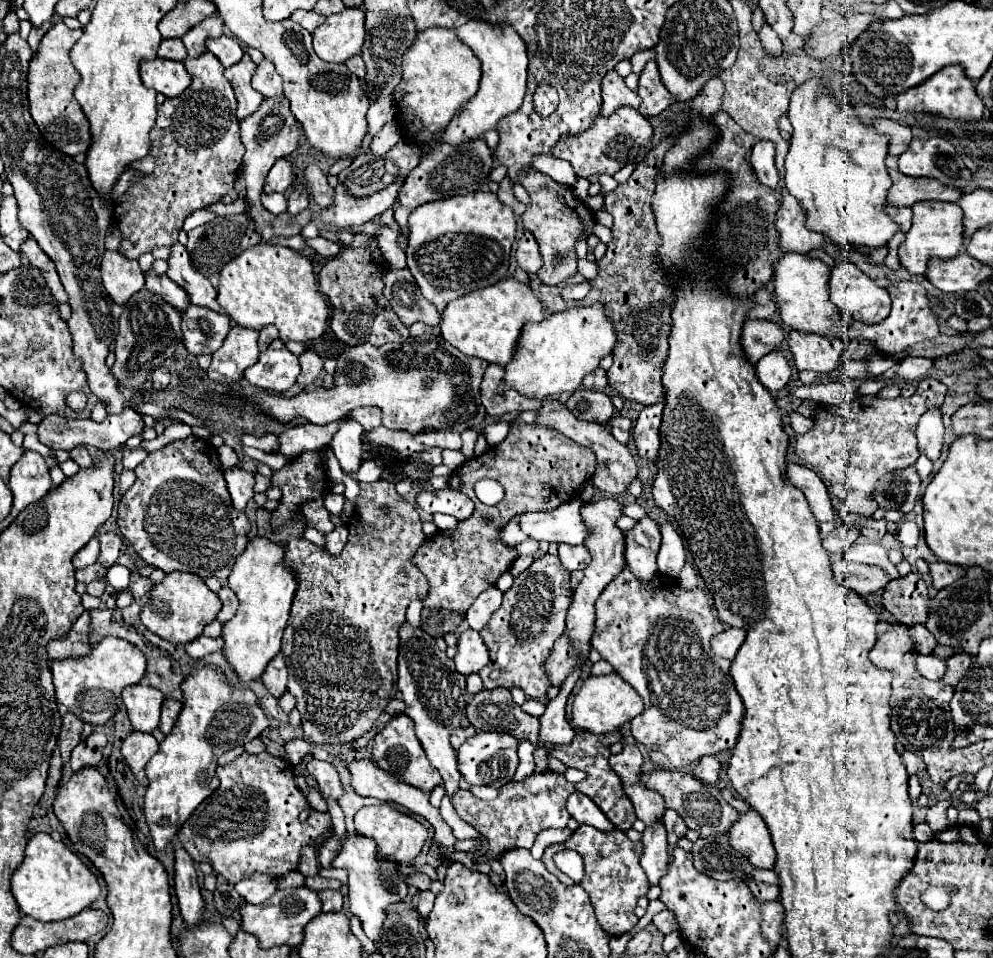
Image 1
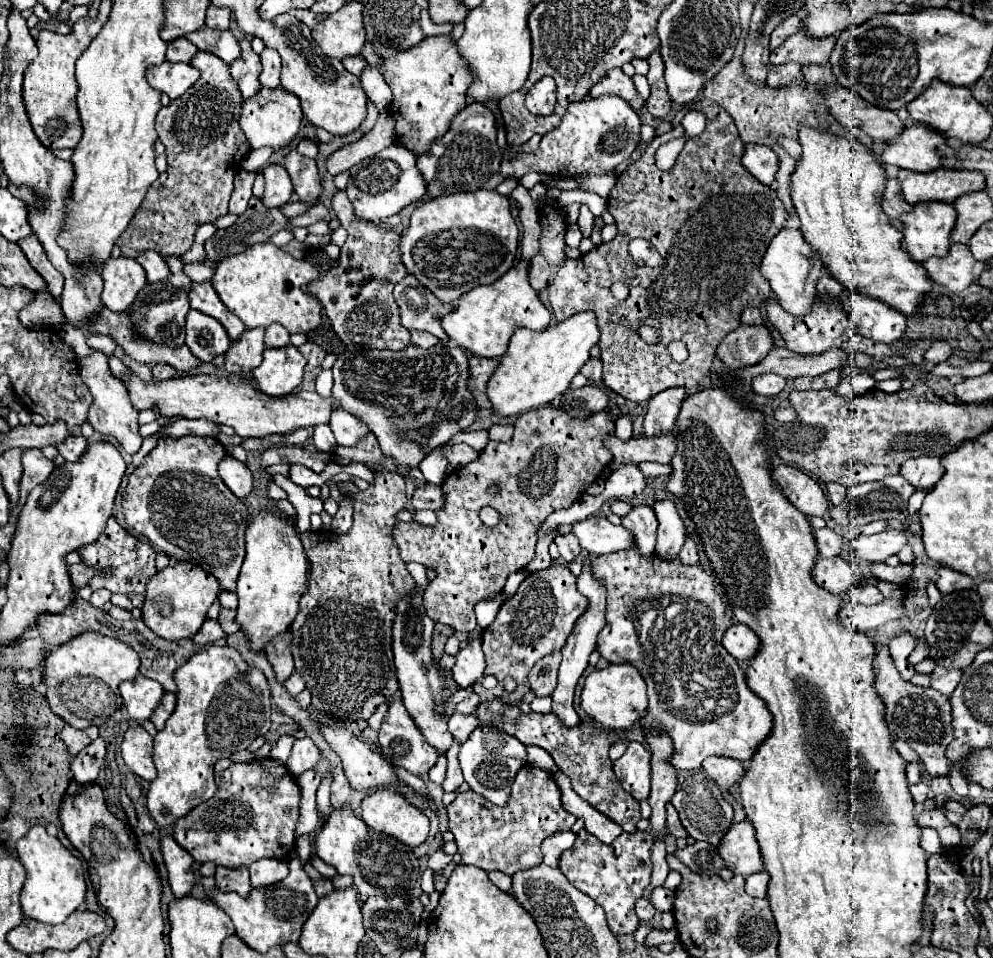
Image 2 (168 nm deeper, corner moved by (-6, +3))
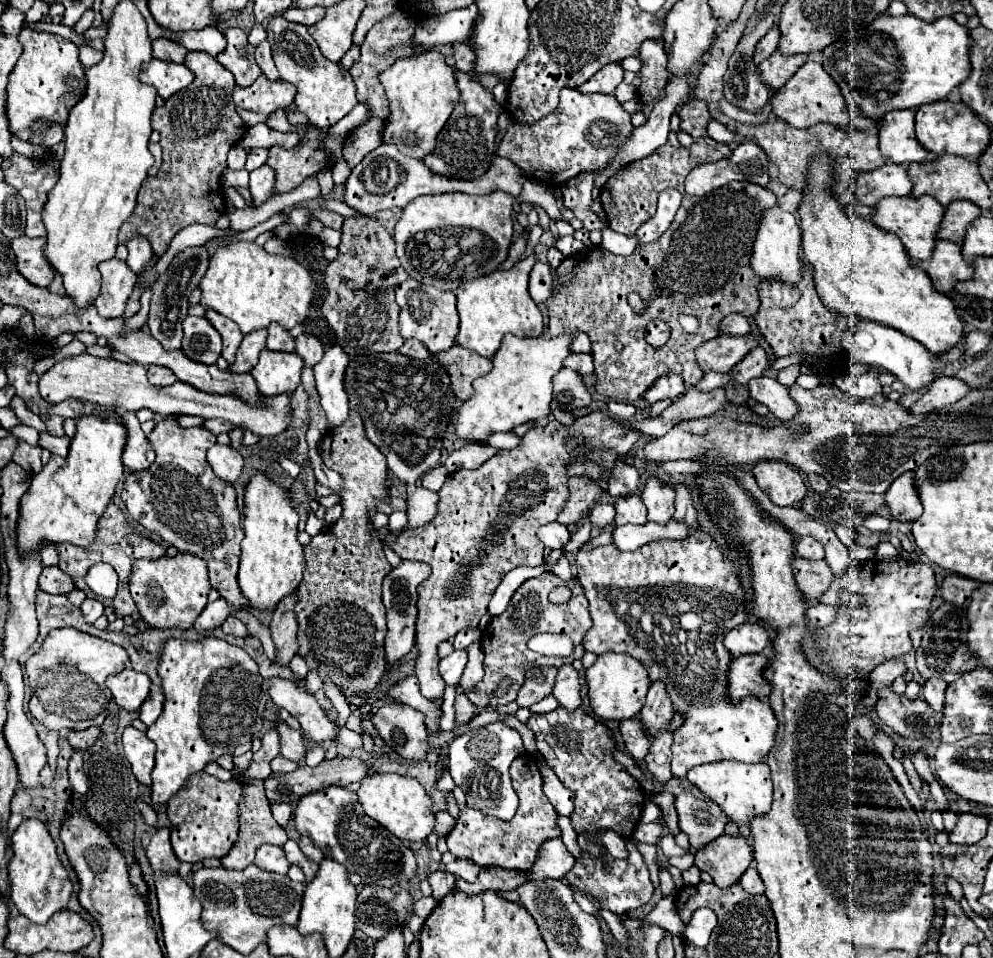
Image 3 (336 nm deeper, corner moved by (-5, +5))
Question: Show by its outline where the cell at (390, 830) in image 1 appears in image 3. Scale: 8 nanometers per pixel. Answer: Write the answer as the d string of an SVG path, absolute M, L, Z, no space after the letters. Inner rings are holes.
M372 773L362 779L356 793L364 813L384 825L398 839L424 841L430 833L434 833L432 799L416 779L396 773Z

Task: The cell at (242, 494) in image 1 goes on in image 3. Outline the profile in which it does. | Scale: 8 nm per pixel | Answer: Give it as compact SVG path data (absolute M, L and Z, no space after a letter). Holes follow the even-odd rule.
M212 445L206 453L206 459L210 463L210 467L214 469L214 473L224 479L224 481L230 481L234 483L240 473L242 473L242 467L244 467L244 461L242 461L242 455L228 447L228 445Z

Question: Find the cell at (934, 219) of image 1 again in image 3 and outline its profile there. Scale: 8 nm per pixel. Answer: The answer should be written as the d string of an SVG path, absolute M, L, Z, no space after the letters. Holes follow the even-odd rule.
M922 195L922 197L884 197L874 205L874 213L870 215L870 221L888 231L894 233L910 259L914 261L924 261L932 255L932 245L936 243L936 231L940 227L940 219L944 217L944 207L930 195Z

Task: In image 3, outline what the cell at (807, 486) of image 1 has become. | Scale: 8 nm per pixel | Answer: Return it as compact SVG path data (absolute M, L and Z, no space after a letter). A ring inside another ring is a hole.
M760 461L750 471L758 487L776 505L796 505L806 495L806 485L802 475L788 463L780 461Z

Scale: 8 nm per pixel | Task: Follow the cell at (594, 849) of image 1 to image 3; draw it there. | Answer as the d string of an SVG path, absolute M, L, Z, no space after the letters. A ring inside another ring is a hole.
M626 841L626 845L628 845L628 853L630 853L628 859L624 859L624 861L614 859L614 865L612 865L612 859L604 853L604 849L600 849L602 851L600 859L594 859L594 857L588 857L586 853L582 853L582 859L576 861L576 865L572 867L572 873L568 873L568 877L566 877L570 887L596 899L602 909L608 909L616 915L626 915L628 911L646 905L654 893L654 885L650 881L646 863L644 863L642 855L636 851L634 841ZM602 865L608 865L610 871L608 873L602 871Z

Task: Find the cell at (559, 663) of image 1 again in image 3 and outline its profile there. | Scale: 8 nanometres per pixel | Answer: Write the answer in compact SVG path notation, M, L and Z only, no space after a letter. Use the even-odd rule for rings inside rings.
M544 667L544 669L530 669L526 673L526 683L520 687L516 703L518 707L530 707L544 697L552 693L556 679L556 667Z

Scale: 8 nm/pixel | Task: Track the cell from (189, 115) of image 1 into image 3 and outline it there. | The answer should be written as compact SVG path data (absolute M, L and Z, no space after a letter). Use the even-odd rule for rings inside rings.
M200 51L188 53L184 65L196 75L194 81L152 113L152 129L160 133L164 163L154 179L148 177L142 183L136 207L118 231L120 243L130 241L134 235L144 235L156 255L166 253L168 243L180 229L192 223L214 225L224 213L220 173L226 169L226 153L248 129L232 105L232 89L236 85L232 73L212 55Z

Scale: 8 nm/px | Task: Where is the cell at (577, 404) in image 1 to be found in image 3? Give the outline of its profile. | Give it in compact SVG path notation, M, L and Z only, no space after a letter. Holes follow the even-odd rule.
M562 367L552 379L552 409L576 411L590 405L590 401L590 393L582 383L582 377L576 371Z

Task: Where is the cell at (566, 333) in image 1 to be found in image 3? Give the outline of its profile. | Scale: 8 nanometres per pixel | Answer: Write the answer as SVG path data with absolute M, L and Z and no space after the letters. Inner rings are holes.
M576 333L560 337L518 339L504 337L498 353L492 357L492 371L474 381L474 393L458 407L454 433L460 441L484 443L492 433L514 431L518 425L552 413L552 377L562 369L564 359L570 355L570 341Z

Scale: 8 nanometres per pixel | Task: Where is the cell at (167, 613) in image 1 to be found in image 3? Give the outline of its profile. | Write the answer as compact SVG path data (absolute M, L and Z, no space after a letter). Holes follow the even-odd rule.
M178 553L176 557L160 557L156 561L134 561L132 573L128 577L128 589L138 607L138 613L150 627L190 629L208 603L208 591L212 587L204 561L190 553Z

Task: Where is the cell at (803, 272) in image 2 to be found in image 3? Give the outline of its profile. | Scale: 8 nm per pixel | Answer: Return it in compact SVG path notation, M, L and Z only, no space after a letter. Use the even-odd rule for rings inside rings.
M778 205L764 209L756 239L752 243L752 255L750 255L750 265L756 275L764 279L780 279L784 283L798 283L802 277L802 261L800 261L800 227L798 221L792 213L782 211Z

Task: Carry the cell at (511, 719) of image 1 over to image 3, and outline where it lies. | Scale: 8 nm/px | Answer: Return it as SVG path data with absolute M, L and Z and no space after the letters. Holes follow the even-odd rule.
M558 707L552 713L532 715L528 727L534 731L536 747L550 769L558 775L562 785L574 793L574 811L570 813L574 831L578 835L584 833L588 841L596 841L598 845L602 845L598 831L614 831L620 837L630 839L636 823L640 821L640 809L644 807L646 797L642 785L614 761L612 753L616 749L616 741L612 731L588 715L582 707L574 711Z

